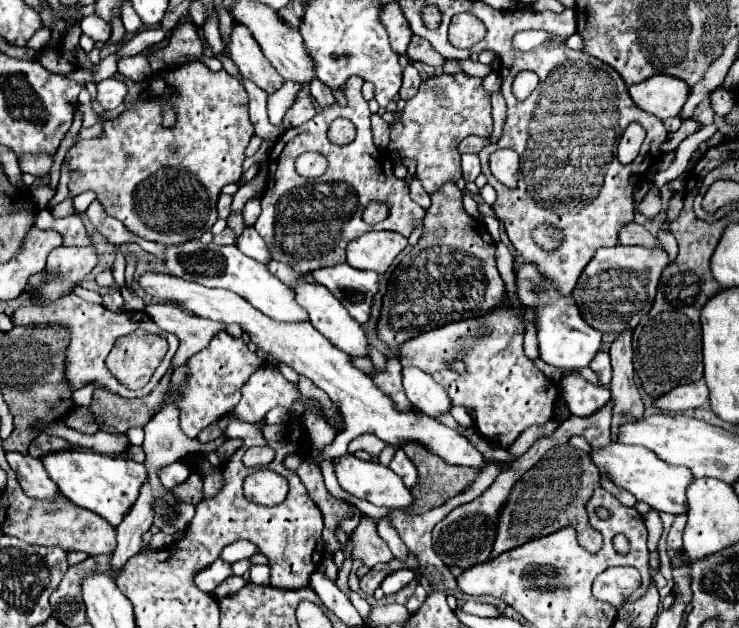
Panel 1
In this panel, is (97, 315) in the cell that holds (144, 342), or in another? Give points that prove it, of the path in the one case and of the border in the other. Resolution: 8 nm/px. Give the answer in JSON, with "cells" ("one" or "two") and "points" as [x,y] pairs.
{"cells":"two","points":[[118,381],[110,373],[105,360],[117,339],[138,329],[161,335],[169,343],[168,352],[162,362]]}

